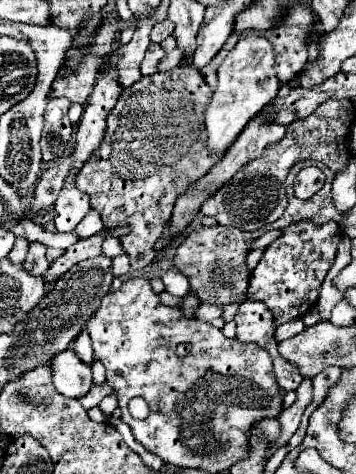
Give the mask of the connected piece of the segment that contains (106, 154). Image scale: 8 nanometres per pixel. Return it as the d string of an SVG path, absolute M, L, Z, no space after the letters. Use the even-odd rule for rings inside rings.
M177 66L169 72L159 72L153 76L143 76L139 84L123 90L117 106L107 118L107 132L99 152L81 168L77 176L77 188L87 192L91 206L101 212L105 226L123 226L131 224L131 234L123 236L121 244L131 258L131 268L141 270L149 266L155 258L155 242L161 236L165 224L171 220L175 198L187 190L189 184L199 180L215 166L223 154L211 156L207 150L207 132L205 132L205 108L213 96L213 88L203 80L201 72L195 66ZM173 82L173 90L165 90L157 84Z

